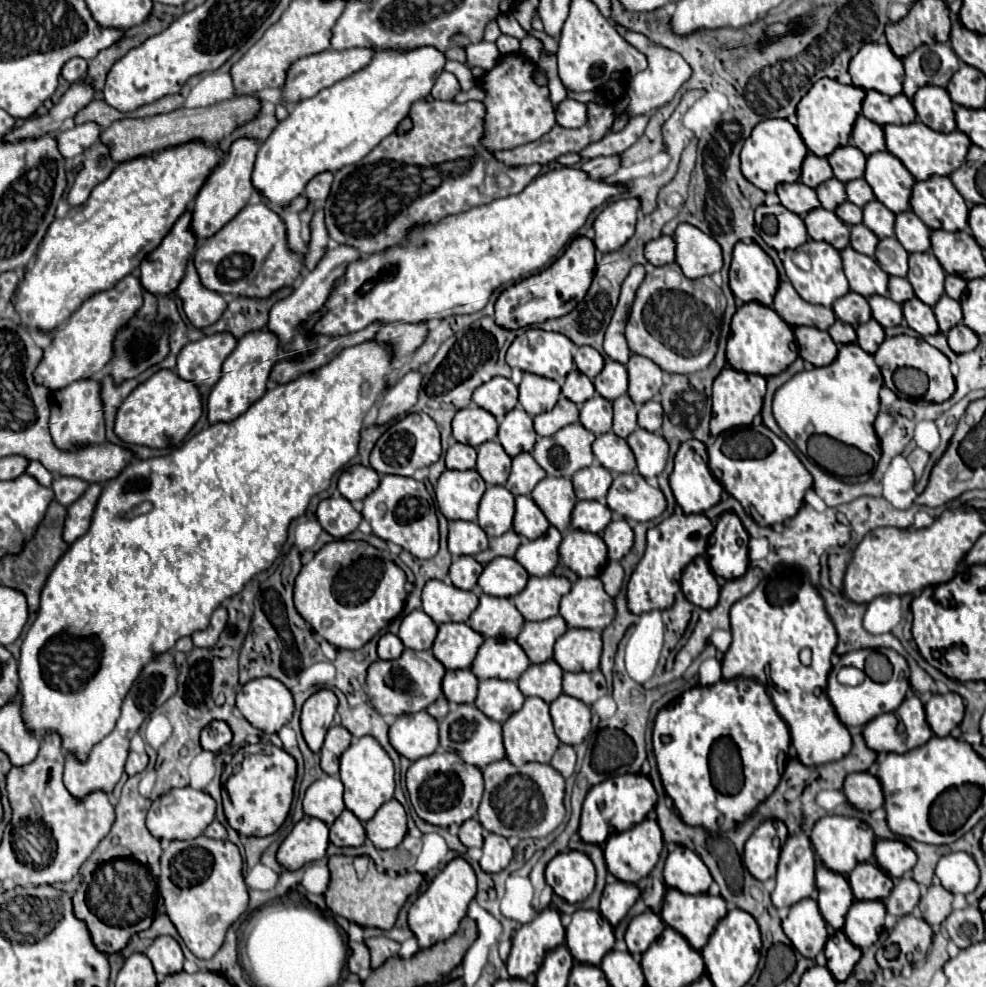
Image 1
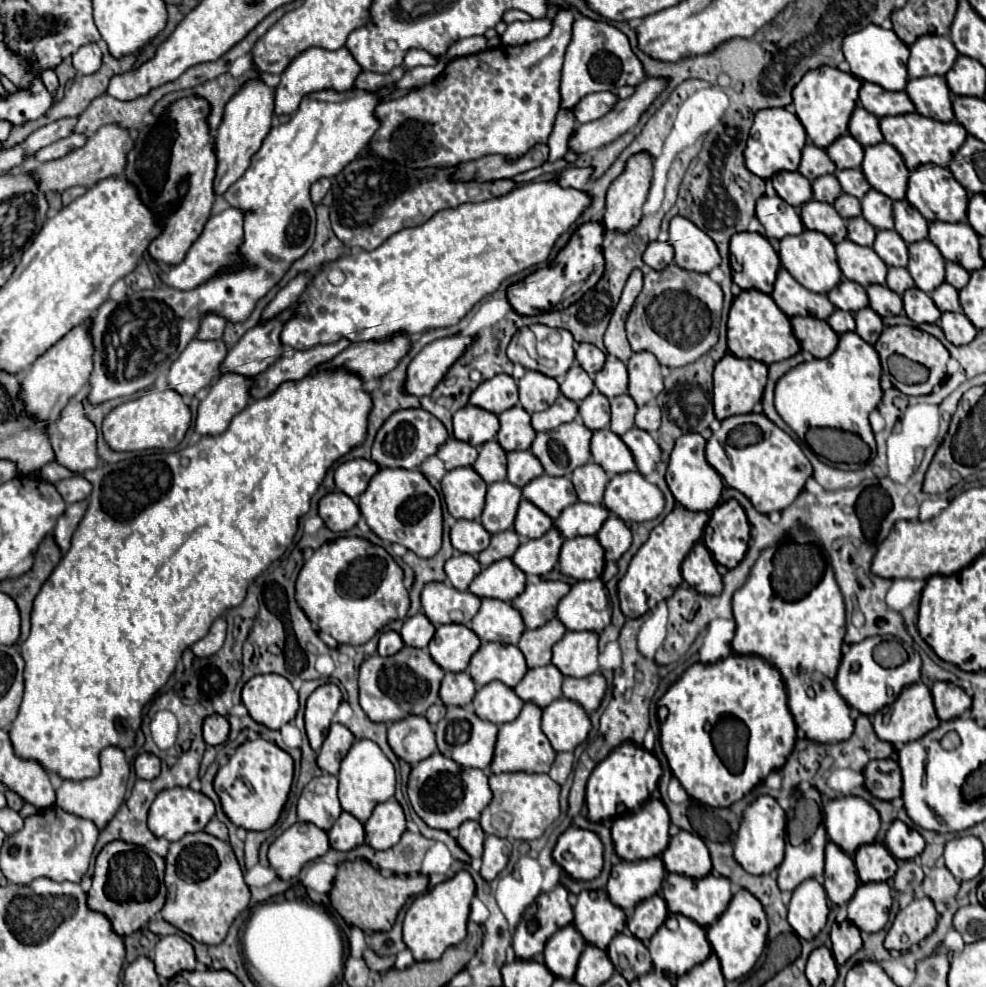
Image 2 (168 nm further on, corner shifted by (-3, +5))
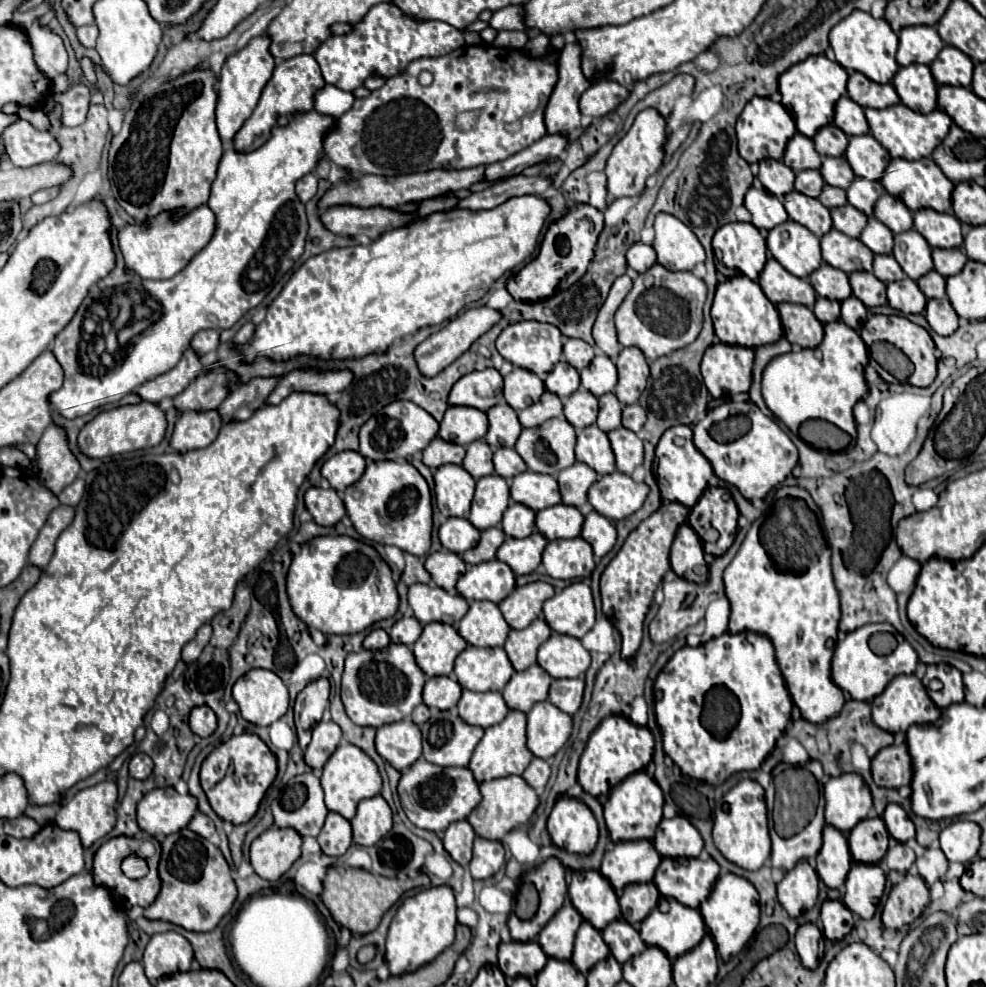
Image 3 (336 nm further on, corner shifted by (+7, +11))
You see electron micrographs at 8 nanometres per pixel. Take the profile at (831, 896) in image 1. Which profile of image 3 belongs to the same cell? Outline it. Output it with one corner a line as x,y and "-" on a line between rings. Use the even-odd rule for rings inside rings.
831,825
823,829
823,847
817,853
817,873
829,889
839,889
851,869
851,851
847,837

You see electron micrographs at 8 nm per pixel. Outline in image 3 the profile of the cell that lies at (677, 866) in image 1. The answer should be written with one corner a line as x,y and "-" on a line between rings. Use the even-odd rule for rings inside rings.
677,815
673,819
663,819
655,831
653,845
661,857
699,857
703,849
703,839
699,831
689,823
687,817

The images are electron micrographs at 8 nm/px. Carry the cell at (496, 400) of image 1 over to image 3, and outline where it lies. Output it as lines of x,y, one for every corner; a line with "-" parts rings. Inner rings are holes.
483,369
463,375
451,389
451,405
467,405
481,411
503,399
503,377
497,369

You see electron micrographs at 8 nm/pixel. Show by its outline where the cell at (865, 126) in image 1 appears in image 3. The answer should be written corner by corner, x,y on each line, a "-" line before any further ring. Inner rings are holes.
841,97
835,105
835,125
843,129
849,137
851,135
865,135
869,133
869,123
865,119
863,107
855,105
849,97

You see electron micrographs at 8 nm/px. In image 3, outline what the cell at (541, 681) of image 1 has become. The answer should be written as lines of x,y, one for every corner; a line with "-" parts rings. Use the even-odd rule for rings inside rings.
535,663
525,671
513,673
513,677
503,689
503,697
509,709
519,709
527,713
535,703
547,699
549,685
551,675
541,665

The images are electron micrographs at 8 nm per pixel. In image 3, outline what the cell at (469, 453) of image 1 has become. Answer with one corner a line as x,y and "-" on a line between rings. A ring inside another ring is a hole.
435,437
425,449
423,449
423,463
435,471
441,465
447,463
461,463
465,457
465,447
463,445
455,445
449,441
443,441
441,437

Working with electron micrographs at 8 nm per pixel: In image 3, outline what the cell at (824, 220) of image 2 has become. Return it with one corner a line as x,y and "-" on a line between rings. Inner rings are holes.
791,191
785,195
783,205
789,213
789,219
805,225
817,237
823,237
825,233
829,233
833,229
831,211
819,199
807,197
799,191

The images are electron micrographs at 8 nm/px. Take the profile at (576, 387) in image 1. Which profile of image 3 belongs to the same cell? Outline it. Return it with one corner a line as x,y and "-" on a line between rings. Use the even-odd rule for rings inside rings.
559,361
553,371
549,373
549,377
545,379
545,387
559,395
561,399
567,399
573,391
579,389
579,373
575,367
571,367
567,361

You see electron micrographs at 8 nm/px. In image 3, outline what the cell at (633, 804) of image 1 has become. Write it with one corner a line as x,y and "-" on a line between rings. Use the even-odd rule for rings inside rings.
611,715
601,721
601,725
593,731
593,735
587,741
587,747
579,761
579,773
577,779
585,793
593,797
609,795
619,781
627,779
631,773
639,773
649,765
653,757
653,735
647,727
637,727
629,719

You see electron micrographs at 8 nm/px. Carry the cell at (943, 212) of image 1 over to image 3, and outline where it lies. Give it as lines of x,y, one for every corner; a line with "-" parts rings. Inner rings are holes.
893,159
889,167
885,169
885,175
881,179
883,187
893,195
899,197
911,211
919,209
935,209
939,213
951,209
951,193
953,193
953,183
943,177
943,171
935,165
933,159
917,159
917,161
907,161
907,159

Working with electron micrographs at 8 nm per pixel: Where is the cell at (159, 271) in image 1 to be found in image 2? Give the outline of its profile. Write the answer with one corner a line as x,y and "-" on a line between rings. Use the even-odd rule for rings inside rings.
191,95
177,99
167,107
163,115
155,119
153,125
145,125
133,149
127,153
125,179
137,189
139,199
157,215
157,223
163,223
161,233
149,243
149,253
153,259
163,263
179,263
185,251
193,245
197,235
201,235
215,201
213,179
217,169
215,139
207,117
211,105
207,99
-
187,179
189,189
181,197
179,185

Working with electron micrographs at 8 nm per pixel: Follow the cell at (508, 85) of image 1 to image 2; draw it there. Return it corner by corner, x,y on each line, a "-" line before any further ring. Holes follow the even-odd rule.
561,9
553,21
553,31
541,41
519,47
499,45
477,55
451,59
435,81
413,87
407,95
399,99
387,99
375,107
375,117
381,125
369,141
367,151
361,155
393,161
407,169
445,169
481,159
485,155
503,155
507,161
515,161
523,157
533,145
547,143
559,111
559,81
563,55
571,41
571,27
573,11

